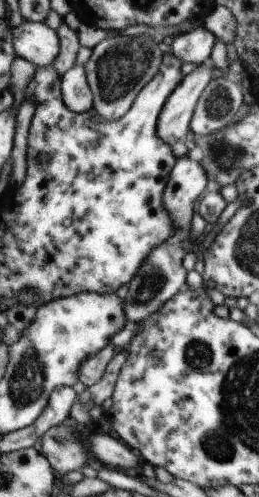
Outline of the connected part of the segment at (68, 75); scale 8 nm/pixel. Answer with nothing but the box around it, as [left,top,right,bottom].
[62,66,95,113]

